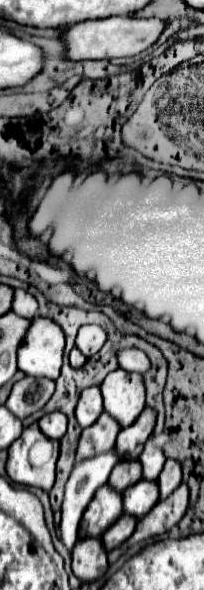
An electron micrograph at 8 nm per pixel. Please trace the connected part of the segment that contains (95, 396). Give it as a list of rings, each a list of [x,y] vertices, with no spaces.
[[[89,387],[81,393],[77,409],[75,409],[75,417],[81,429],[91,427],[93,421],[97,421],[97,417],[103,413],[103,399],[101,399],[101,391],[99,387]]]

